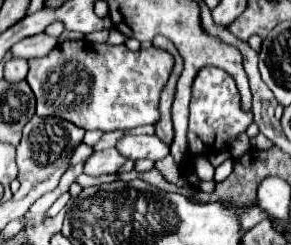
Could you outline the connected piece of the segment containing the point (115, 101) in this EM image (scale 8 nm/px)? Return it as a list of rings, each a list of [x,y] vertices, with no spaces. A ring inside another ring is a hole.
[[[82,39],[82,41],[62,43],[60,47],[50,51],[50,55],[42,59],[30,59],[28,63],[30,63],[30,71],[26,81],[36,95],[36,115],[62,117],[86,131],[90,129],[128,131],[138,125],[154,125],[158,121],[158,95],[168,81],[174,59],[170,53],[156,47],[130,51],[126,45],[116,45],[116,47],[108,47],[106,53],[102,53],[100,49],[96,49],[94,45],[88,45]]]

